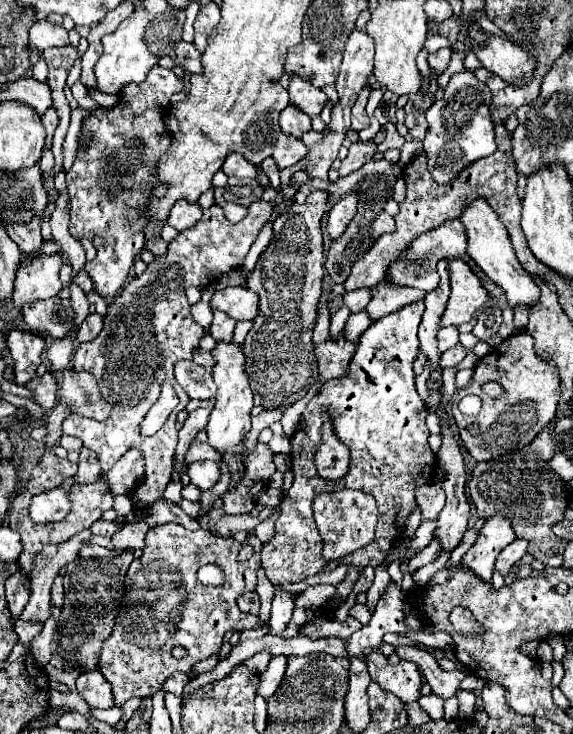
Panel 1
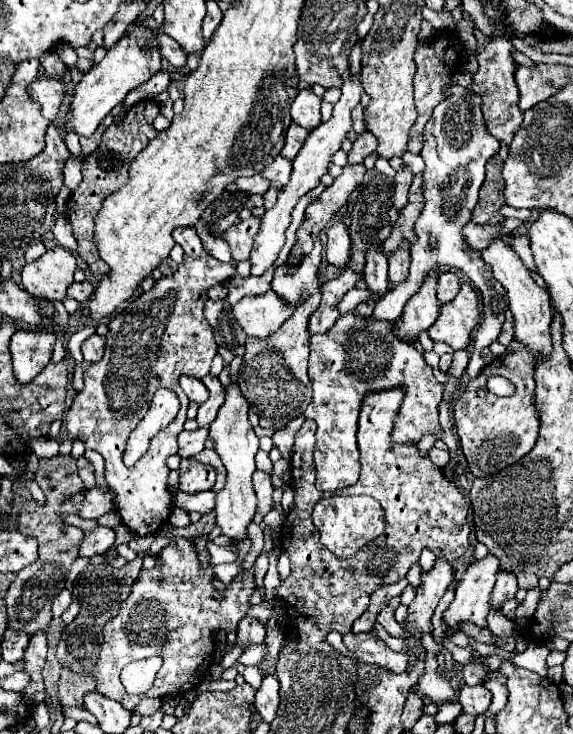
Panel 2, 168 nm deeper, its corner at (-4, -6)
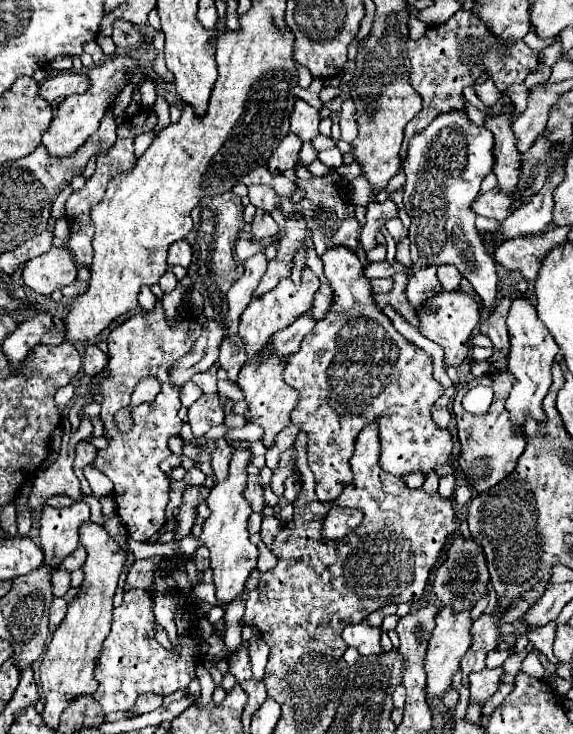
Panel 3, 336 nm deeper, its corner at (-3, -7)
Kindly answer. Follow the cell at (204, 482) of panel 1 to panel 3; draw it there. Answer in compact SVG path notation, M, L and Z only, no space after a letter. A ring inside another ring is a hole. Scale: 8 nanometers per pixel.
M225 438L215 440L217 450L212 452L211 464L213 464L213 472L215 472L215 480L225 480L227 478L227 468L229 468L229 458L231 458L231 446L227 444Z

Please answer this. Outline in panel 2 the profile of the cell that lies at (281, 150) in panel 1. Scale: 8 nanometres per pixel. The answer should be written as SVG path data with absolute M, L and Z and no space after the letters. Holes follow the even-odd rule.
M278 155L264 171L262 177L268 181L278 181L280 185L286 185L290 181L290 159Z

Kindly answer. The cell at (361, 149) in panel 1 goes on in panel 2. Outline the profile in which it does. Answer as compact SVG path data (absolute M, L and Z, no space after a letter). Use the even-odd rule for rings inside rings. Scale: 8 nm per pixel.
M362 163L346 165L342 175L334 179L334 183L320 195L320 199L308 205L306 219L296 233L296 245L292 249L294 257L290 259L292 263L296 263L302 255L312 251L312 241L310 241L312 233L320 233L332 221L336 211L348 203L348 197L352 195L352 191L362 183L364 173L366 173L366 167Z

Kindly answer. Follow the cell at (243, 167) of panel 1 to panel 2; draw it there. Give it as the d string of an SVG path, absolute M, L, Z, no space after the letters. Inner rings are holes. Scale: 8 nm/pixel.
M258 173L258 175L252 175L252 177L238 177L238 181L234 181L238 185L240 191L246 191L246 193L260 193L264 195L268 191L268 181Z

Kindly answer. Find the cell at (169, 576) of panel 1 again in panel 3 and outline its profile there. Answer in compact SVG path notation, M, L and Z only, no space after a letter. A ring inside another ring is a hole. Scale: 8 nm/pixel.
M129 590L123 596L121 606L113 608L113 622L111 622L111 632L103 642L103 650L101 650L101 658L97 662L95 668L95 680L99 682L97 692L93 694L93 698L101 704L105 714L111 712L127 712L135 706L135 700L139 694L143 692L155 692L161 696L169 696L179 688L187 688L189 682L195 678L195 668L197 668L197 656L199 656L199 640L195 636L185 636L181 638L181 654L177 656L175 650L165 650L163 646L159 646L155 640L147 640L145 634L149 630L155 630L155 616L153 616L153 598L149 598L149 592L145 590Z

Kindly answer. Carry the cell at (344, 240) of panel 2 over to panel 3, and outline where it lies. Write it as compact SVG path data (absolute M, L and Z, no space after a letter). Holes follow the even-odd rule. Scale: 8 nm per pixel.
M337 246L327 250L323 256L325 278L333 290L333 302L329 312L301 342L297 354L287 358L283 368L283 380L287 386L299 392L297 408L293 408L291 422L307 434L307 464L315 476L315 492L319 502L333 502L351 482L352 472L349 466L351 454L355 450L355 440L359 430L367 424L379 420L379 444L381 444L381 468L387 474L403 478L411 472L431 474L437 466L447 464L453 442L449 430L439 430L431 420L431 406L443 388L433 380L431 368L433 360L421 348L403 338L391 324L391 320L381 312L373 300L371 284L363 276L363 264L357 254L349 248Z

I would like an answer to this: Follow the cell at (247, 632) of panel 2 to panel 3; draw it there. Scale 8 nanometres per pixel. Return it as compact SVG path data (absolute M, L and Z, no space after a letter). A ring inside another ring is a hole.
M247 644L235 652L227 662L229 662L229 672L235 676L235 680L241 684L245 680L251 680L251 664L249 664L249 654L247 654Z

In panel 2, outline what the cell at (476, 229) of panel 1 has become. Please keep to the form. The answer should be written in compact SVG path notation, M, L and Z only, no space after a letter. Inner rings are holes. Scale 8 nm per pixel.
M502 239L492 241L486 249L480 251L482 259L494 273L496 281L506 289L508 295L508 307L514 313L514 337L522 341L524 345L530 347L530 351L540 357L548 357L552 353L552 343L550 343L550 323L552 323L552 309L550 309L550 295L536 285L536 281L530 277L530 271L524 267L520 257L512 251L510 245L506 245Z

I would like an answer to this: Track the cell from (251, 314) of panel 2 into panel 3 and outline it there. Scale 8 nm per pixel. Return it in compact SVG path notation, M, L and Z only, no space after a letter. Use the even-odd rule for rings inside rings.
M305 266L301 270L301 284L295 284L291 278L283 278L267 294L263 294L261 298L253 298L251 304L245 308L245 312L241 314L241 320L239 320L239 336L245 344L247 356L251 358L251 356L259 354L263 350L263 346L267 344L271 334L275 334L277 330L283 330L285 326L293 324L301 314L305 314L313 302L317 288L319 288L319 278Z

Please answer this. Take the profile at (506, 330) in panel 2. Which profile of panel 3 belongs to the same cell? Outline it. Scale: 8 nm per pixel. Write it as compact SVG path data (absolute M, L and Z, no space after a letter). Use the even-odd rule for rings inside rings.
M509 294L505 298L501 298L497 302L497 306L491 310L489 318L485 322L479 324L479 332L485 334L491 342L495 350L509 350L509 334L507 330L506 318L509 312L509 306L513 304L515 298L519 298L523 294Z

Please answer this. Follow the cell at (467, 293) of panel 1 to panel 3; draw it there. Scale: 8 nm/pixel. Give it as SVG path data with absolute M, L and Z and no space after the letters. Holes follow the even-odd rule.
M439 292L433 298L429 298L425 306L415 308L415 312L419 316L419 332L445 350L445 368L459 366L469 352L471 332L479 324L479 304L465 292Z

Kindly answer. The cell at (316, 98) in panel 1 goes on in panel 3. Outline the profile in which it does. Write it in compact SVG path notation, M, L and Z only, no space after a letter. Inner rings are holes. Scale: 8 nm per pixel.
M297 98L291 114L291 132L297 134L303 142L309 142L319 134L317 126L319 126L319 112L305 100Z

